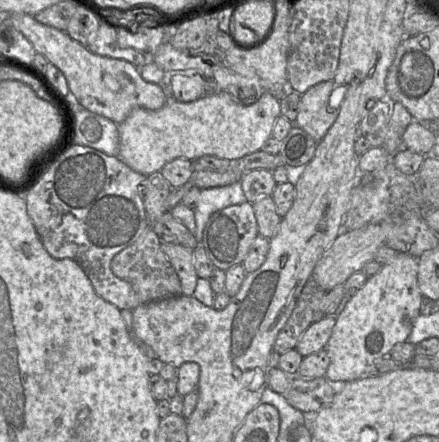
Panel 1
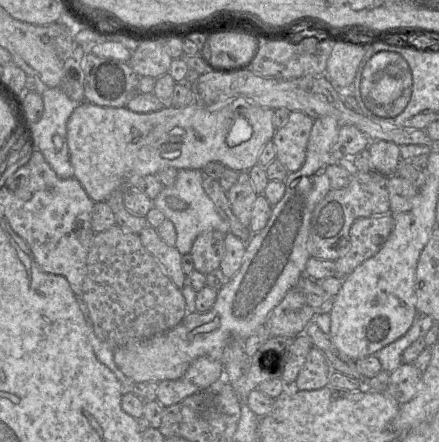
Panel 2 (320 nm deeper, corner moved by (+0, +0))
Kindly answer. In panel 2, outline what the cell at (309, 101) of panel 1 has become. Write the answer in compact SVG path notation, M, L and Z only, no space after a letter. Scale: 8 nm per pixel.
M292 111L284 125L272 138L276 158L289 170L299 170L306 158L306 148L314 119L300 111Z

